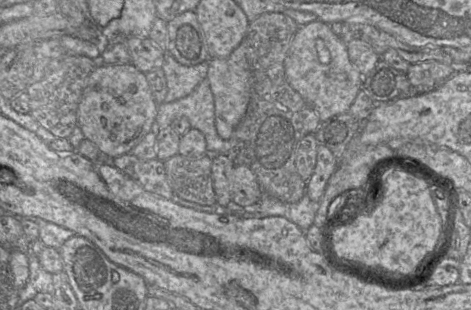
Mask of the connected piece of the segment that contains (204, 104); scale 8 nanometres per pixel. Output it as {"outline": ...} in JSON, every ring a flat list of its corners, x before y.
{"outline":[[204,79,188,96,158,105,155,119,158,131,170,127,171,123,180,117,186,117,192,128,202,132,206,139,207,154,227,155,230,144,217,133,214,96,207,79]]}

